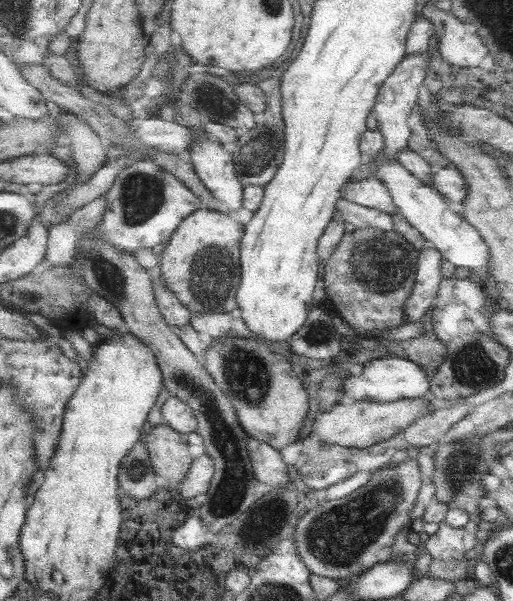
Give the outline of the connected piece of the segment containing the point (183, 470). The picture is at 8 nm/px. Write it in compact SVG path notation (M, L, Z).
M155 425L145 435L145 445L151 453L155 473L161 475L171 489L179 489L195 461L189 451L189 437L173 427Z

